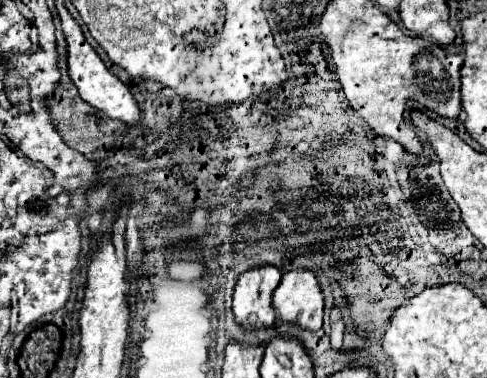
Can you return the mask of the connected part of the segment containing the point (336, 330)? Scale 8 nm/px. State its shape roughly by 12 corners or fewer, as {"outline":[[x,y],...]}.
{"outline":[[333,307],[331,347],[341,349],[345,321],[339,307]]}

